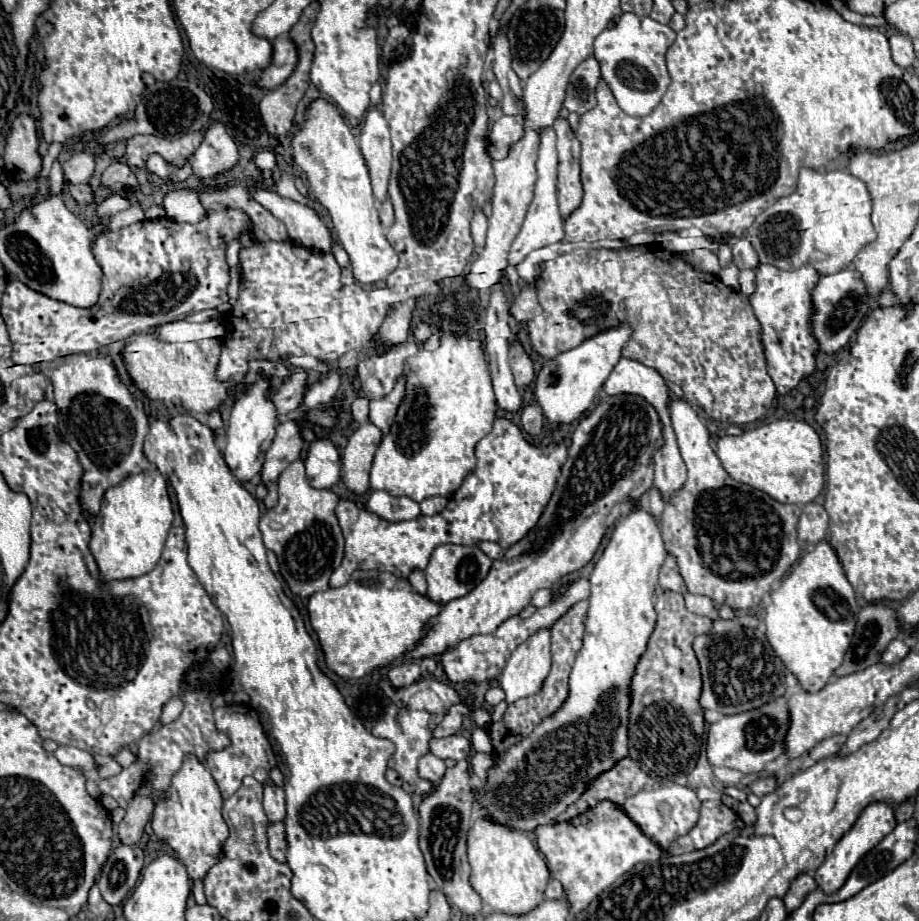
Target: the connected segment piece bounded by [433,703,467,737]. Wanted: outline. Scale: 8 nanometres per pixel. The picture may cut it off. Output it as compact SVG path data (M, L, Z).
M457 703L449 709L449 713L445 715L445 719L435 727L433 731L433 737L449 737L449 735L455 735L459 729L461 729L461 721L463 721L463 715L467 713L467 707Z

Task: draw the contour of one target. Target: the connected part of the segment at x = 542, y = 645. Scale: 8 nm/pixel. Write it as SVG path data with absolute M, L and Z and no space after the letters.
M541 629L513 651L501 673L499 685L505 691L505 703L511 705L521 697L539 693L549 669L551 637L549 629Z

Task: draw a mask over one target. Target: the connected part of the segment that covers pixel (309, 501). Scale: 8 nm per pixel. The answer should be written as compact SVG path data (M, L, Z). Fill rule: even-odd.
M303 459L293 461L281 473L277 491L279 503L259 521L265 547L277 553L281 575L295 595L309 597L317 591L325 591L333 569L339 567L343 559L343 535L335 517L339 497L333 491L317 491L309 485Z

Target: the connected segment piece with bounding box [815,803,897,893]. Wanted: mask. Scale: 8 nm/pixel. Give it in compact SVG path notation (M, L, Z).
M871 803L869 807L865 807L861 817L857 819L857 823L843 835L843 839L835 845L835 849L827 857L827 861L815 871L817 887L821 887L825 893L835 893L837 889L841 889L843 881L849 877L851 869L861 861L861 857L865 853L869 853L887 833L891 833L895 829L895 825L897 825L897 821L895 821L893 809L887 803Z

